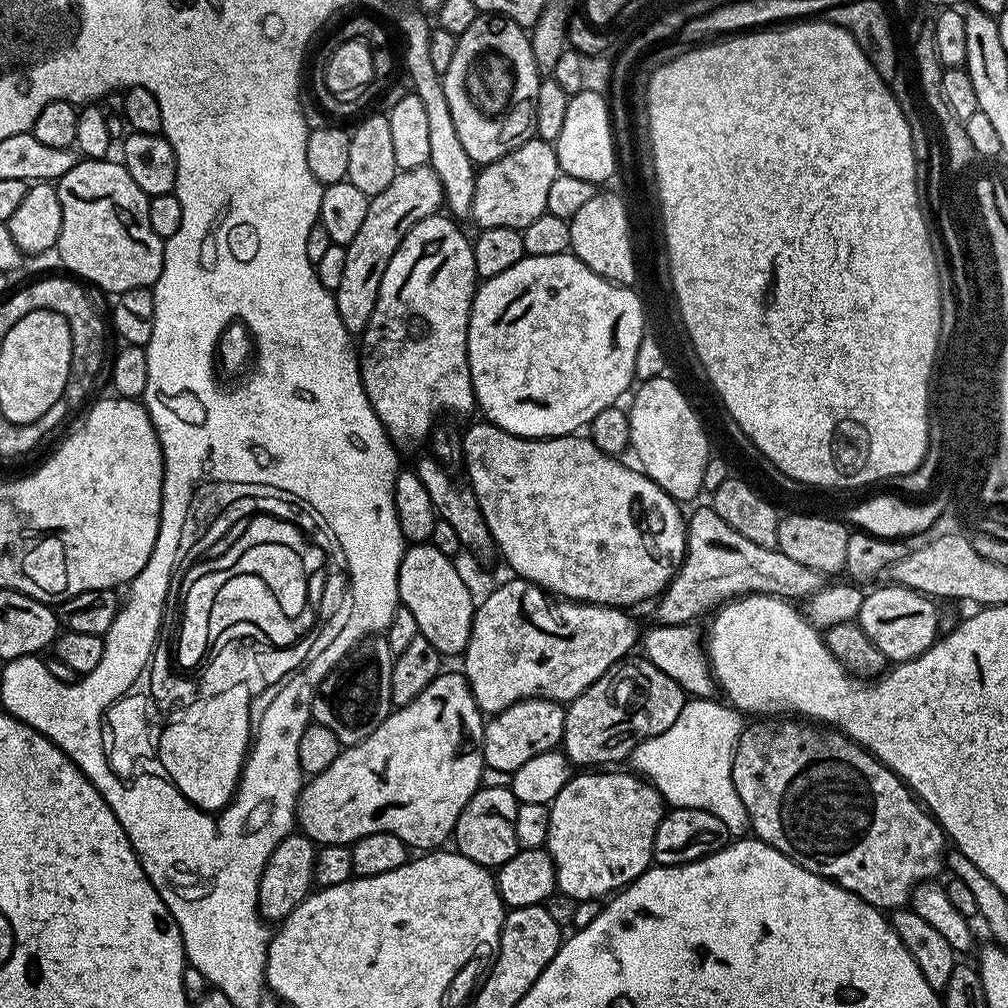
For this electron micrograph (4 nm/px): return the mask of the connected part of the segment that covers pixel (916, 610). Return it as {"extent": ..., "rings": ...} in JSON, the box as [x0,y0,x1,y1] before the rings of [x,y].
{"extent":[858,582,941,661],"rings":[[[888,582],[885,585],[885,588],[876,588],[865,595],[858,617],[860,629],[889,661],[918,658],[931,644],[936,643],[941,631],[940,616],[936,613],[937,601],[900,584]]]}

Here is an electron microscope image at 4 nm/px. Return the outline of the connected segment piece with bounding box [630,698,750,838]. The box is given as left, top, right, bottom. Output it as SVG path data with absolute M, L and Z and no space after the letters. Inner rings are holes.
M716 698L689 699L682 714L678 714L677 720L674 721L674 726L670 726L670 730L662 730L662 734L646 738L631 752L630 764L633 764L631 767L652 787L660 791L660 797L664 799L665 805L672 808L706 810L722 822L726 822L729 837L743 837L749 831L750 825L746 806L742 806L742 798L738 798L738 790L734 786L732 763L736 753L736 743L740 741L740 734L745 727L745 717L727 703Z

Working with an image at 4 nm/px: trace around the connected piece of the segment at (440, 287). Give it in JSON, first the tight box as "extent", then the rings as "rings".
{"extent":[359,214,478,449],"rings":[[[435,214],[422,218],[413,225],[412,229],[402,238],[397,252],[389,260],[385,273],[382,274],[381,285],[378,286],[377,301],[374,302],[374,314],[370,314],[370,322],[362,334],[364,348],[359,353],[360,377],[362,386],[366,390],[366,398],[370,398],[370,406],[374,406],[374,414],[382,422],[384,429],[388,431],[388,437],[392,439],[397,449],[412,448],[429,439],[432,425],[436,423],[441,414],[456,414],[452,412],[468,412],[477,407],[476,396],[472,393],[472,375],[468,365],[468,323],[470,322],[470,310],[472,298],[476,295],[478,277],[474,266],[474,254],[472,253],[472,240],[464,237],[464,232],[456,224],[457,221],[448,214]]]}

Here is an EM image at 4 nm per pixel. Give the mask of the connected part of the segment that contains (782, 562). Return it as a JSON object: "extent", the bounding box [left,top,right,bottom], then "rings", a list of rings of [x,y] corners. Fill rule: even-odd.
{"extent":[656,506,826,624],"rings":[[[710,506],[696,508],[686,520],[686,546],[684,547],[684,563],[675,573],[668,587],[660,593],[656,604],[656,620],[662,624],[692,624],[699,616],[707,617],[717,609],[742,596],[782,596],[789,602],[802,602],[816,595],[826,586],[825,573],[810,570],[810,566],[802,566],[794,558],[782,554],[777,547],[767,548],[750,542],[750,538],[742,538],[734,526],[722,522],[718,514]]]}

